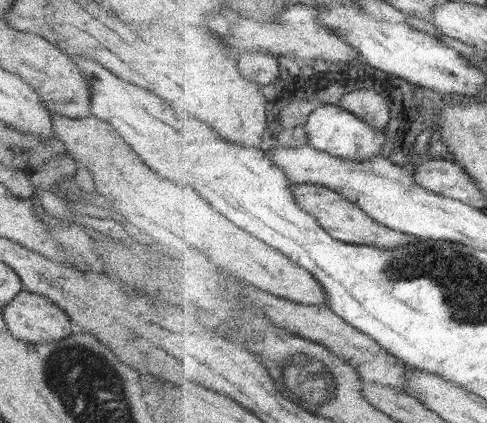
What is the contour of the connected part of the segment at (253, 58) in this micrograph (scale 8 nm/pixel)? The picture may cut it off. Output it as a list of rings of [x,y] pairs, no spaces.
[[[246,53],[238,62],[239,71],[256,84],[269,85],[280,74],[279,60],[264,53]]]

